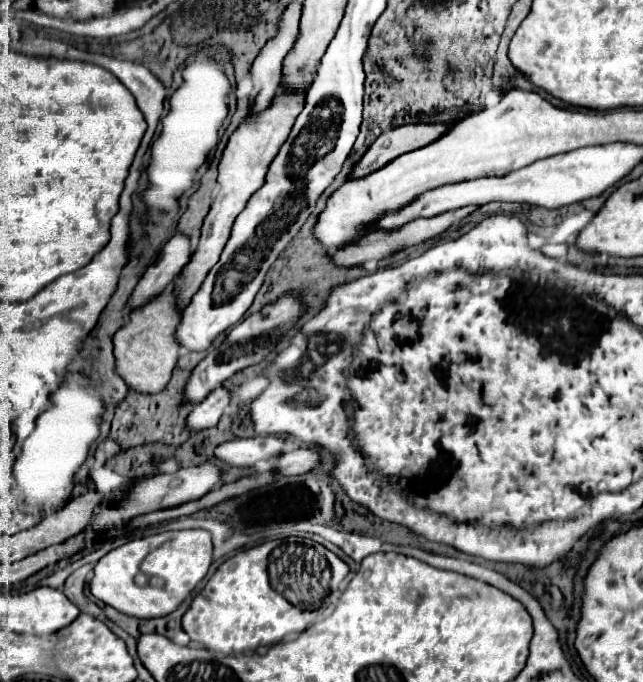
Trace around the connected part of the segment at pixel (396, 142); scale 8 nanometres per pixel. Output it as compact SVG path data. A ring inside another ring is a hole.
M456 121L448 123L410 123L400 125L390 131L384 131L372 147L366 151L366 155L360 159L360 163L354 165L350 177L366 177L368 173L380 169L380 165L386 165L388 161L400 157L402 153L426 147L440 139L448 129L452 129Z

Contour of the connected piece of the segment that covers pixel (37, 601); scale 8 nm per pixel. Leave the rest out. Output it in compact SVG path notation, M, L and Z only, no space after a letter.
M38 587L12 597L8 627L16 633L28 635L54 633L56 629L70 625L78 615L78 607L60 589Z

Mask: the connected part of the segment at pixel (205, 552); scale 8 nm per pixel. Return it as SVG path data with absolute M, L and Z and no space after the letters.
M164 531L158 535L134 539L108 555L94 567L90 591L96 599L118 609L120 613L152 619L164 617L194 591L206 577L212 563L212 541L208 531Z

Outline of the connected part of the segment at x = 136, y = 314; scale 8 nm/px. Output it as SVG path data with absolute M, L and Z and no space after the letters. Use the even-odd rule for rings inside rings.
M166 291L146 305L130 313L130 321L114 335L114 355L118 375L142 393L156 393L170 381L172 369L178 361L180 343L176 341L176 327L182 319L182 309L176 305L174 293Z

